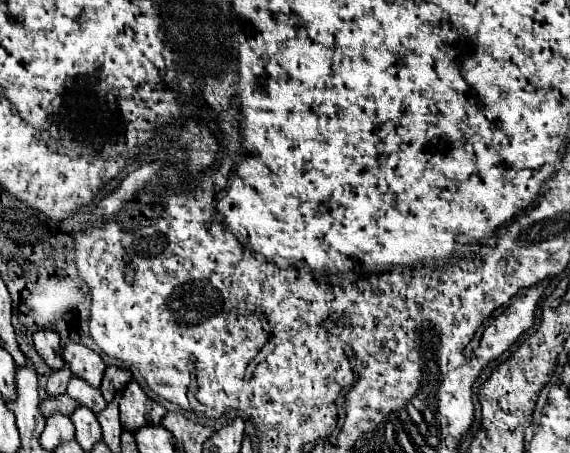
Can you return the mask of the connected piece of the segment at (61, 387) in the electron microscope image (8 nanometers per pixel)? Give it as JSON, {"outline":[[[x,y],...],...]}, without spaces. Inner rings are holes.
{"outline":[[[65,362],[63,368],[51,372],[49,382],[47,382],[47,394],[49,394],[49,396],[55,396],[55,394],[65,392],[69,378],[71,378],[71,370],[69,370],[69,366],[67,366],[67,362]]]}

